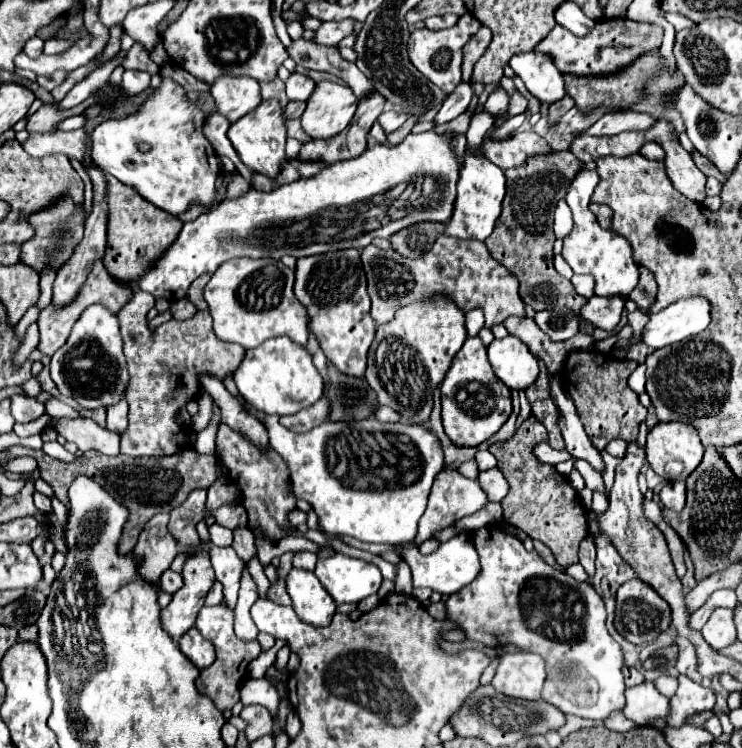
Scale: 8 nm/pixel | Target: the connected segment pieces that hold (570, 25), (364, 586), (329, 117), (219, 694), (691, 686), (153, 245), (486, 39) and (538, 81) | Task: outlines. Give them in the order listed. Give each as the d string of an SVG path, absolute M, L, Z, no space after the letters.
M564 1L554 11L554 19L556 19L558 25L566 27L568 31L572 31L574 35L580 35L580 37L586 35L594 27L594 21L590 17L586 17L574 1Z
M342 553L318 559L314 575L338 605L358 603L368 595L374 595L382 583L382 573L374 563Z
M320 81L308 99L302 115L302 127L312 139L330 139L338 135L354 117L358 99L342 83Z
M226 603L214 605L214 607L204 605L198 613L196 627L216 647L216 661L208 669L200 671L200 677L196 679L196 689L202 695L208 695L220 711L232 709L234 703L240 701L238 693L240 693L240 683L244 681L244 669L248 667L252 659L256 659L260 655L260 643L256 639L254 641L242 641L236 637L236 633L234 633L234 611Z
M678 677L678 689L672 695L672 713L668 717L670 727L682 727L684 721L700 711L710 711L716 703L716 691L694 683L690 677Z
M108 177L108 207L110 207L110 229L108 229L108 245L106 255L102 259L106 271L122 283L134 283L142 277L158 257L176 241L182 221L162 213L162 209L150 205L146 199L138 197L134 189L122 185L118 179Z
M480 27L480 31L466 43L464 61L462 61L462 81L464 81L464 83L470 81L474 63L476 63L476 61L482 57L482 53L488 49L490 41L492 41L492 31L490 31L488 27Z
M528 51L514 55L510 67L524 81L528 91L542 103L554 103L566 95L564 77L548 53Z

